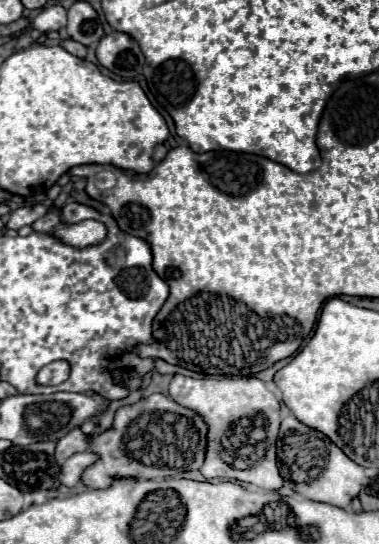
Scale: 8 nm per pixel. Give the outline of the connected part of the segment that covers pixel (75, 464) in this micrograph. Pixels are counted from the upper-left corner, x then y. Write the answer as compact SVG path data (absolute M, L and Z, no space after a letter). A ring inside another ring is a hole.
M82 451L82 453L74 453L72 457L68 457L62 465L60 465L60 483L66 487L74 487L80 483L80 475L82 471L92 465L96 461L96 455L90 451Z

